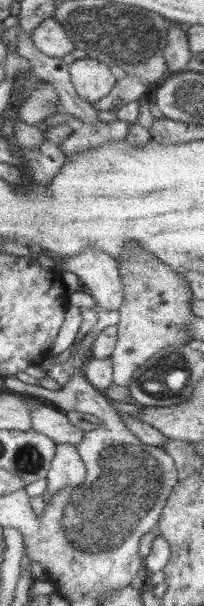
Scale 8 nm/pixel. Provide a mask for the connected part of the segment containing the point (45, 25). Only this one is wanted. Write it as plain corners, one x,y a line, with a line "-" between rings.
53,17
34,27
30,35
36,48
48,56
63,57
75,49
64,27

